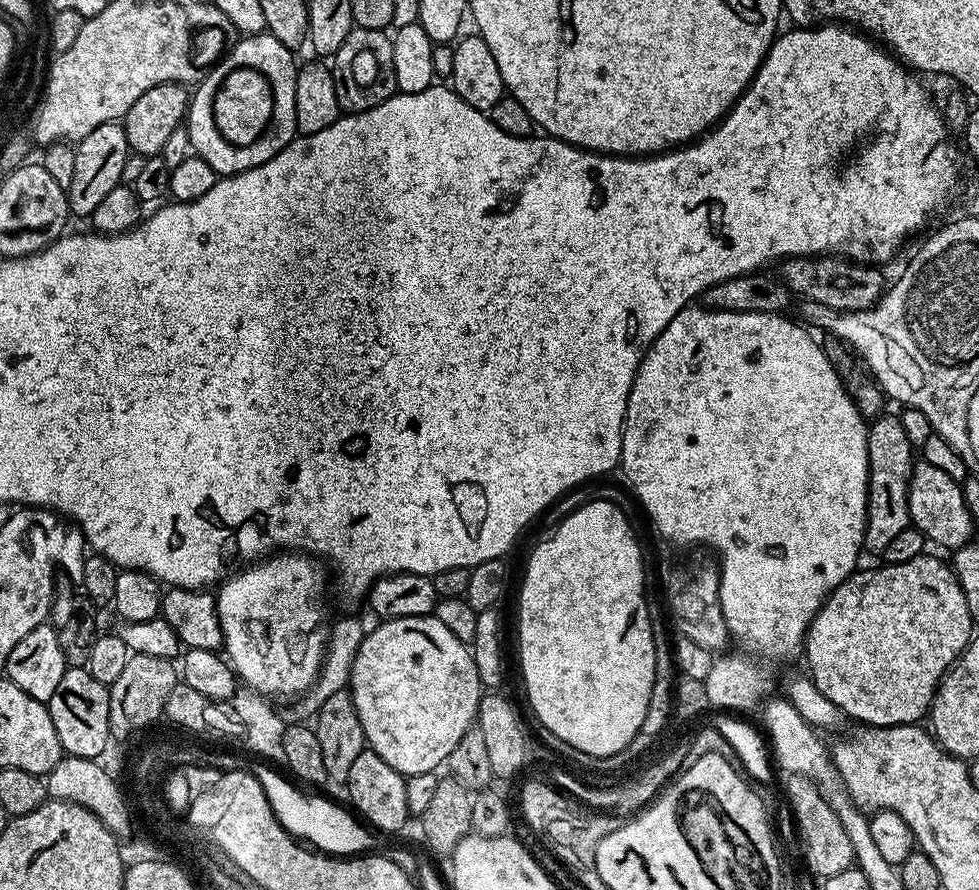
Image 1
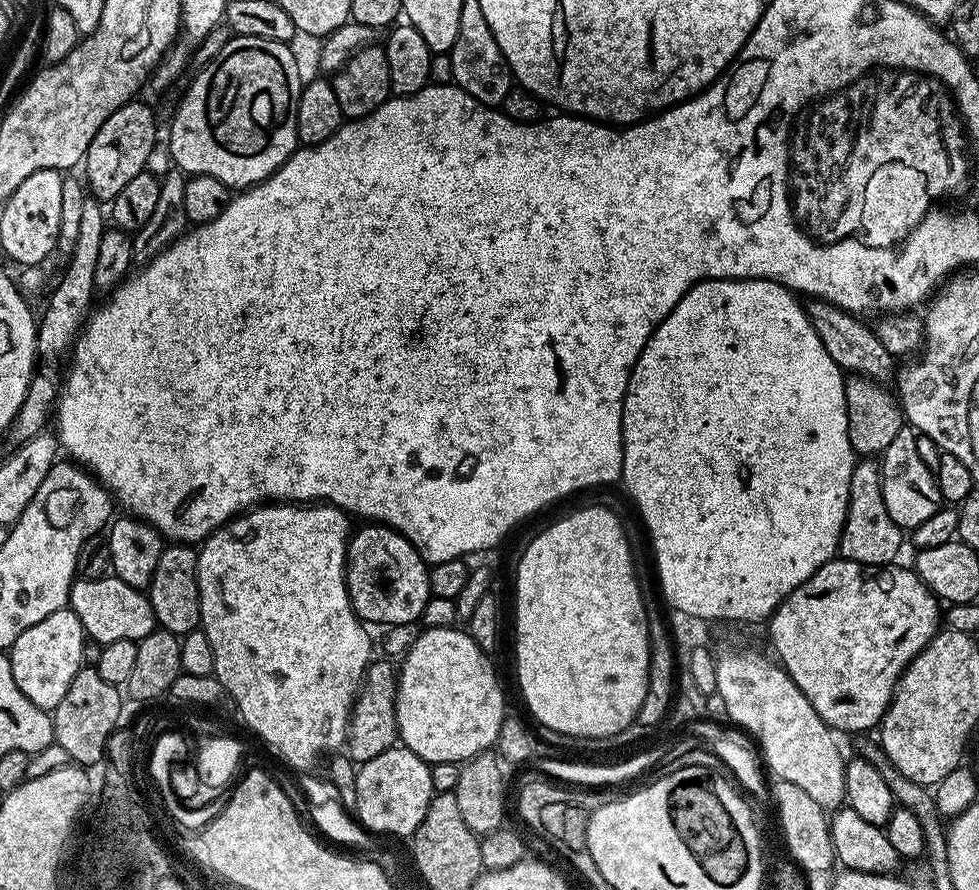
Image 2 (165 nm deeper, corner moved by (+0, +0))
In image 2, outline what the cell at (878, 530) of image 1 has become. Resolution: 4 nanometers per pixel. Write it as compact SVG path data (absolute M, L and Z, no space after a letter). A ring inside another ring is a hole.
M872 458L857 459L848 474L848 513L840 535L839 555L865 566L888 566L895 561L892 559L899 554L903 540L905 543L905 533L886 511L879 463Z

